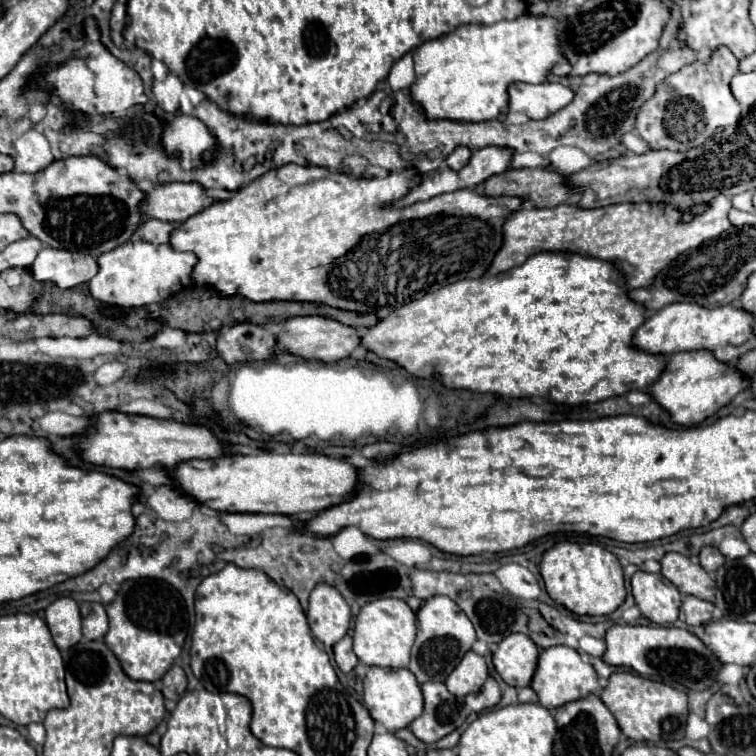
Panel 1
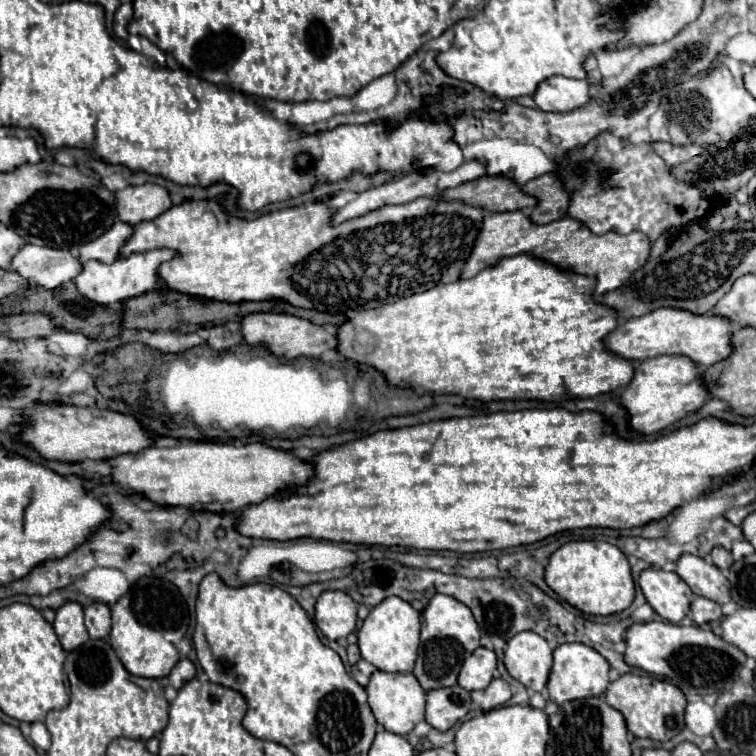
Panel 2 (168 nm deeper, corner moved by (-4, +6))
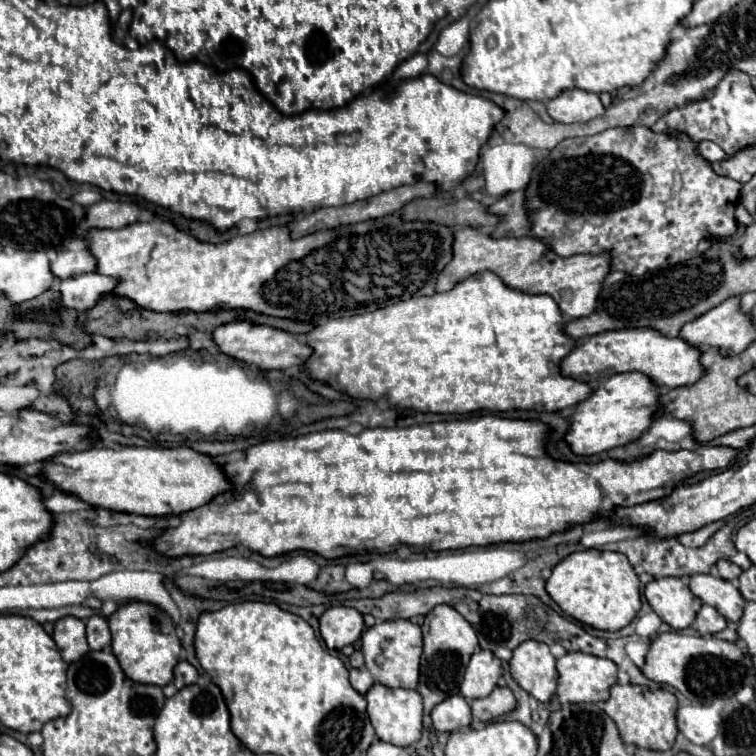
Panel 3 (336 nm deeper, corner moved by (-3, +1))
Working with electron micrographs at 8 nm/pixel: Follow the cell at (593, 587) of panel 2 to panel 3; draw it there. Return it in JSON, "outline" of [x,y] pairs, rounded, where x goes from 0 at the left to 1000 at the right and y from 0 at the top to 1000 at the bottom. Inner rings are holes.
{"outline":[[[775,726],[754,731],[730,753],[728,766],[722,769],[722,782],[749,813],[799,835],[828,829],[849,800],[847,771],[831,737],[810,729]]]}

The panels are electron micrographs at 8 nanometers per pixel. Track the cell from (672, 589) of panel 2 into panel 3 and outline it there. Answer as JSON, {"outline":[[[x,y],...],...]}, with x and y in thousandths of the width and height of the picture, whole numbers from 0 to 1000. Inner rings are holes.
{"outline":[[[876,763],[854,774],[852,790],[862,808],[884,824],[889,832],[905,832],[915,827],[929,795],[918,790],[902,763]]]}

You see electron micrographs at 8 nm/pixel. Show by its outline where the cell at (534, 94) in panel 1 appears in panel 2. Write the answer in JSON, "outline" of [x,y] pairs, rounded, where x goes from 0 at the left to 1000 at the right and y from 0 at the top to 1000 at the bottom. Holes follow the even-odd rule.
{"outline":[[[731,101],[713,111],[705,132],[718,148],[755,148],[769,143],[782,130],[782,114],[776,106],[761,106],[747,101]]]}

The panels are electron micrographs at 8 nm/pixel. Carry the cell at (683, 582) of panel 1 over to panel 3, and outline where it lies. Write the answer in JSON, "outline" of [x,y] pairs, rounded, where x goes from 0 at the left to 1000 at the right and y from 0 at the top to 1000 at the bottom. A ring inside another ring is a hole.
{"outline":[[[923,758],[913,763],[913,782],[934,800],[942,800],[952,813],[958,813],[963,821],[976,821],[981,816],[984,792],[979,790],[979,782],[960,766],[944,763],[939,758]]]}

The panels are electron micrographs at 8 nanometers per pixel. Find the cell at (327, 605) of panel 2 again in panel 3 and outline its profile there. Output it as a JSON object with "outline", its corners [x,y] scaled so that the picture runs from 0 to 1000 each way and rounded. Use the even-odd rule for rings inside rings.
{"outline":[[[437,803],[423,816],[423,840],[437,861],[468,851],[481,835],[479,811],[468,803]]]}

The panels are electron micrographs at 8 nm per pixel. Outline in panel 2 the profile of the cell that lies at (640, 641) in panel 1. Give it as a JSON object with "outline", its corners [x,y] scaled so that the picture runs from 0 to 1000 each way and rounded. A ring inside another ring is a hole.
{"outline":[[[882,823],[837,825],[827,839],[827,852],[827,876],[832,881],[877,894],[893,907],[927,921],[956,913],[964,899],[978,894],[978,886],[988,873],[978,857],[970,857],[970,852],[925,828],[893,828]]]}

